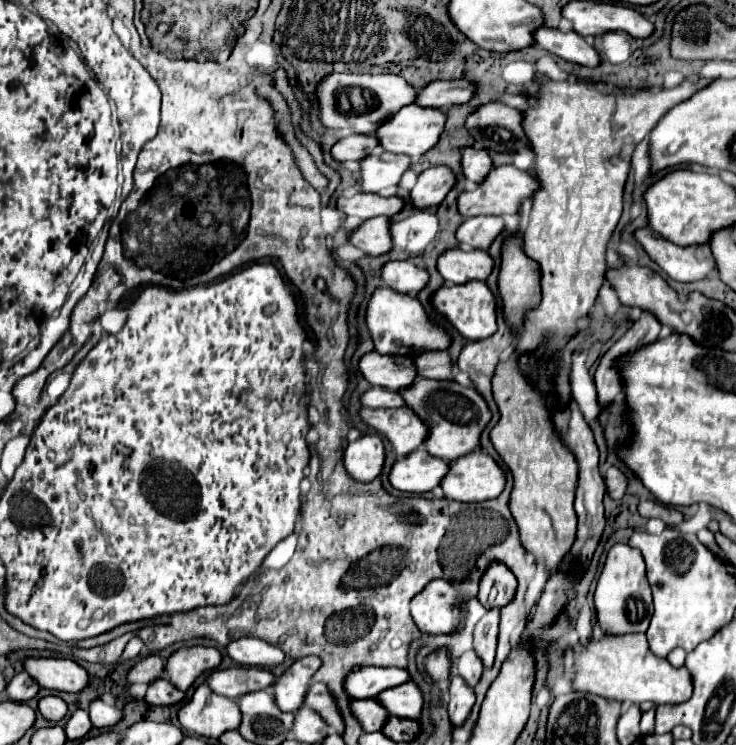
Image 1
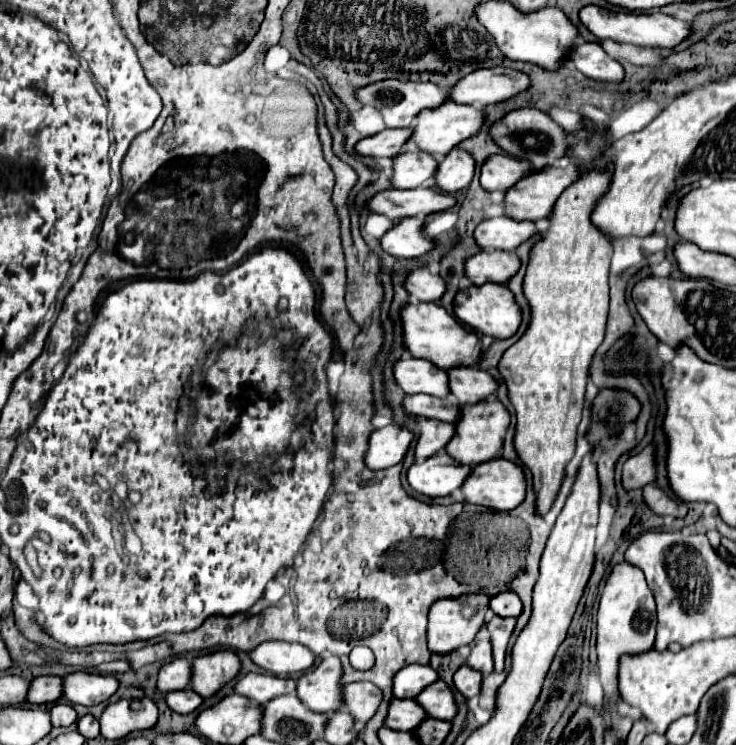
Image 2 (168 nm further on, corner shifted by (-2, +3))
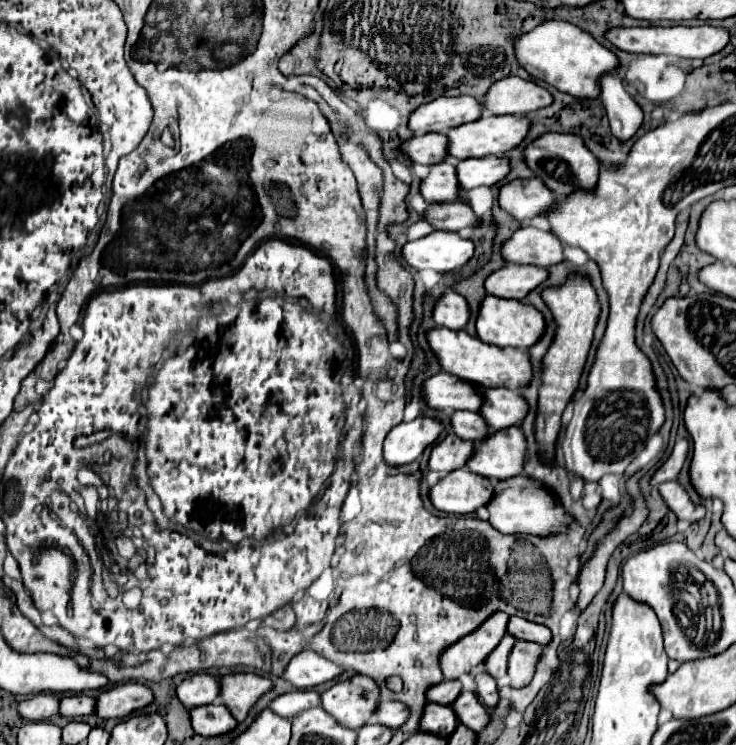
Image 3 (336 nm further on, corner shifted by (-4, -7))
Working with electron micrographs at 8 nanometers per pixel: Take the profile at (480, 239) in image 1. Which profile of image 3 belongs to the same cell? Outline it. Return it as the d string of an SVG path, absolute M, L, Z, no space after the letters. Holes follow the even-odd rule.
M521 227L503 245L503 257L507 265L537 265L551 267L565 261L563 243L551 231L537 227Z

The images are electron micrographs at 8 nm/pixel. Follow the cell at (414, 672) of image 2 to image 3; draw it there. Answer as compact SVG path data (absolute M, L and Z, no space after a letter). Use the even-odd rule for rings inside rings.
M443 681L439 685L433 685L427 691L427 699L433 703L441 703L441 705L451 705L459 693L461 693L461 681Z

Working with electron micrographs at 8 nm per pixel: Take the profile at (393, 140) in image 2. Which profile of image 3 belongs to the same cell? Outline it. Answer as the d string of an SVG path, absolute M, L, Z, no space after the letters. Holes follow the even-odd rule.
M439 133L417 135L401 145L401 153L405 153L413 163L435 165L447 159L447 135Z

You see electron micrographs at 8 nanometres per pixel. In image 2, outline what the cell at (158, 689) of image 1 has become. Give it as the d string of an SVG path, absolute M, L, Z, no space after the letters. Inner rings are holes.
M177 689L173 693L165 693L163 697L165 697L165 703L169 705L169 709L173 709L175 713L181 713L181 715L195 711L203 701L193 689Z

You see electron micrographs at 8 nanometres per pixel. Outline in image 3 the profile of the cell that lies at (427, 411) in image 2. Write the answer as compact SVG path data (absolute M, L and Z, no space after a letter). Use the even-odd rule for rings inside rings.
M457 411L451 417L453 431L465 439L465 441L481 441L489 435L487 423L483 423L483 417L473 411Z

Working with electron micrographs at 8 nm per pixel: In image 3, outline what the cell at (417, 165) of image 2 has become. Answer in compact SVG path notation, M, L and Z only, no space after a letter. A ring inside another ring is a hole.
M441 161L437 165L431 165L431 173L421 183L421 195L429 203L447 203L457 201L461 195L459 179L455 165L451 161Z

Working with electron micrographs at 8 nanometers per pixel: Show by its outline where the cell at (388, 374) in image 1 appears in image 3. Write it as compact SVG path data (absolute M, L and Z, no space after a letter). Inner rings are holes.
M439 373L433 375L423 385L423 397L433 409L453 409L453 411L479 411L481 389L475 389L473 383L455 379L455 375Z

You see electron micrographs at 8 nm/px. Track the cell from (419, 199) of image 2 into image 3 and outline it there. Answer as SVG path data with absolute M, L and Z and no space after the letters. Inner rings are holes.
M463 201L453 203L435 203L425 211L425 219L443 231L463 231L481 225L481 219L475 215L471 205Z

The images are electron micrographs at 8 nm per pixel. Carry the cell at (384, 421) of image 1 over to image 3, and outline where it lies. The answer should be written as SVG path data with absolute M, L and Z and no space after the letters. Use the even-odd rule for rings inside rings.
M449 433L441 443L437 443L429 457L429 469L447 475L455 469L465 467L467 459L471 459L475 447L471 441L463 441L457 435Z

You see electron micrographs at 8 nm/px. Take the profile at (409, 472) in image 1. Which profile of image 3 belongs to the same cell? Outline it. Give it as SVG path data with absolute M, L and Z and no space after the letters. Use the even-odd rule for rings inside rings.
M467 467L451 471L437 485L431 487L431 503L445 513L469 515L491 501L491 479L481 477Z

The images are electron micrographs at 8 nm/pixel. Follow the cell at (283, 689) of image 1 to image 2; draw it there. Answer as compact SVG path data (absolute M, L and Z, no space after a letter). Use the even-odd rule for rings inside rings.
M337 657L321 659L297 679L297 697L319 713L335 713L341 707L341 663Z

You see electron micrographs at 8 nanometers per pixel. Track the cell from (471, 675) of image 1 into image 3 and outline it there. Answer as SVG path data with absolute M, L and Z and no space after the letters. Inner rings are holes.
M507 633L503 637L503 641L499 643L499 647L487 657L485 665L487 665L487 673L495 679L501 679L507 675L507 659L509 659L509 653L511 653L511 647L515 645L515 635Z

